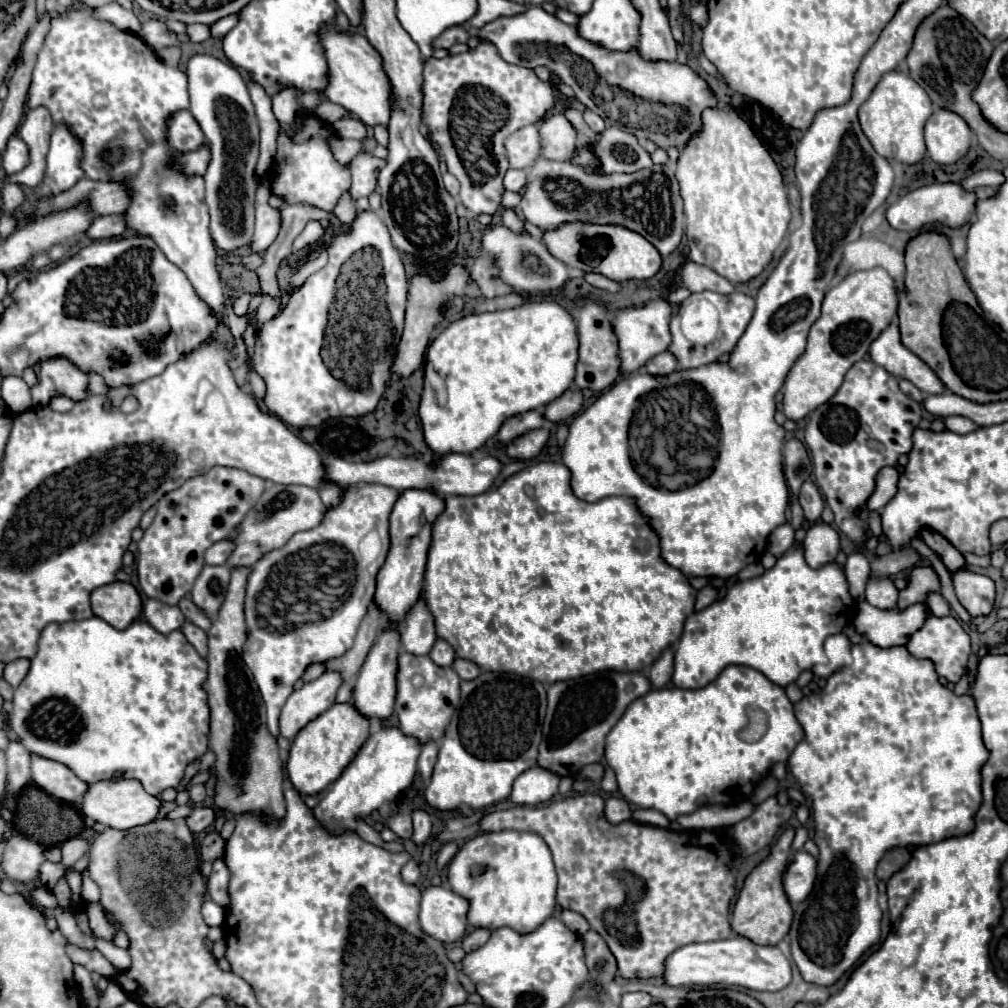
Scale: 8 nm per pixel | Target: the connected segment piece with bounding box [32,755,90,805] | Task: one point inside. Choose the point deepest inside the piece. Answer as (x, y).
(56, 779)

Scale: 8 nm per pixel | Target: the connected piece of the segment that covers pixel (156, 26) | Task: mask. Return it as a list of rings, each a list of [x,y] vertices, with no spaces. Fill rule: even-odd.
[[[148,21],[148,23],[144,23],[144,27],[140,29],[140,37],[154,51],[158,51],[162,47],[176,45],[176,35],[166,29],[164,21]]]

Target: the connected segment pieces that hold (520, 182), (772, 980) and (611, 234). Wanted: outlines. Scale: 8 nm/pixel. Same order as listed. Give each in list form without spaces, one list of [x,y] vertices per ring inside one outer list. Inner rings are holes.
[[[508,169],[504,175],[504,189],[520,191],[524,187],[524,171],[522,169]]]
[[[730,937],[724,941],[692,943],[676,949],[666,961],[664,981],[672,987],[718,985],[718,987],[744,987],[756,991],[780,991],[792,981],[792,967],[778,947],[756,945],[746,937]]]
[[[562,223],[562,227],[554,231],[544,231],[542,241],[546,243],[548,251],[568,267],[584,273],[600,273],[612,281],[648,279],[654,277],[662,265],[656,247],[650,241],[642,239],[640,233],[630,231],[626,227],[596,225],[596,223]],[[602,247],[608,247],[604,259],[602,259]]]

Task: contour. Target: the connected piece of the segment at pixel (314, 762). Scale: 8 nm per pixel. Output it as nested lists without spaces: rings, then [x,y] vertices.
[[[334,703],[328,711],[310,721],[294,737],[288,757],[288,773],[292,785],[302,795],[322,793],[330,783],[338,779],[338,775],[354,759],[362,743],[368,739],[368,729],[370,729],[368,717],[364,717],[352,703]]]

